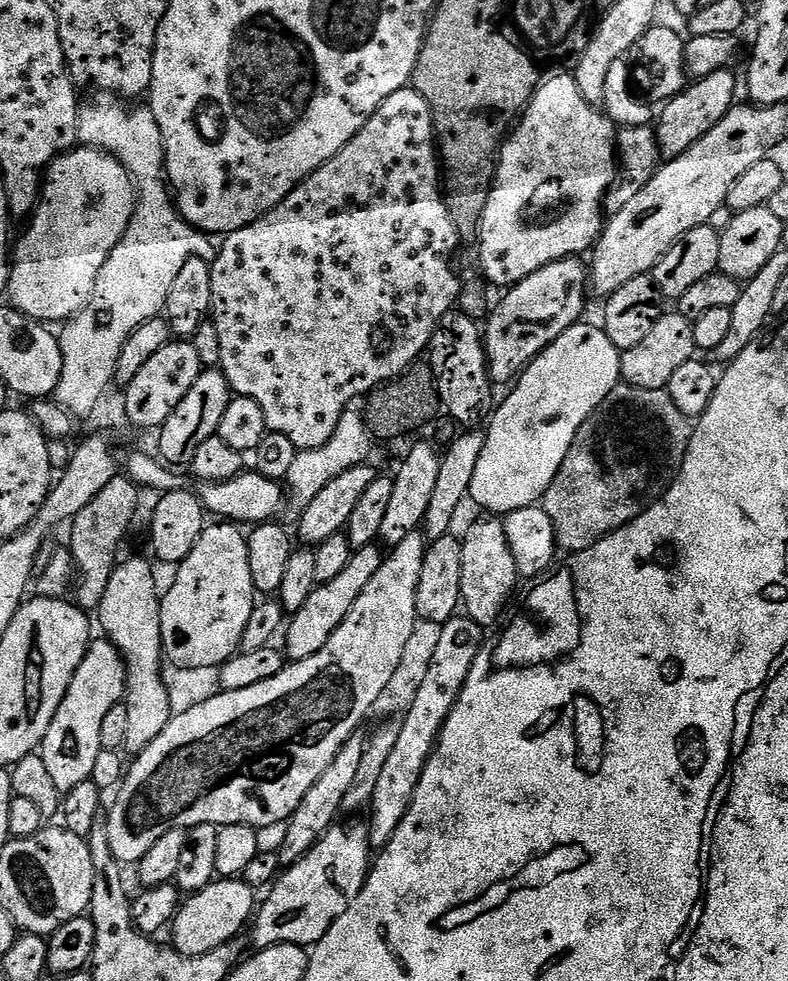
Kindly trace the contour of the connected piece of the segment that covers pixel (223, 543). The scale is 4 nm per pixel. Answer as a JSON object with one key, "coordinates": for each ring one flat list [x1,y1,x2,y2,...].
{"coordinates":[[212,523,205,527,202,538,198,538,194,550,190,550,188,557,175,569,176,577,173,578,168,592,166,588,160,602,162,642,169,665,182,668,219,668,220,665,231,660,233,656,237,655,242,642,242,634,246,630,246,622,250,622,250,614,256,609,258,603,254,578,250,578,247,535,235,523]]}

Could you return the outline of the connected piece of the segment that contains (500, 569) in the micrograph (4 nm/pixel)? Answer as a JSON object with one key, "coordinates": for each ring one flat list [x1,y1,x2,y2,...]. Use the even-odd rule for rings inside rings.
{"coordinates":[[496,518,488,519,492,520,472,525,461,541,463,546,461,601,466,614,483,628,490,628,490,625,497,622,517,582,520,582,517,563,503,523]]}

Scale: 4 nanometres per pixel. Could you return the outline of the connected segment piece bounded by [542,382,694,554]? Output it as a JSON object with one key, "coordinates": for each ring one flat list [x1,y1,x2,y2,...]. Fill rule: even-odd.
{"coordinates":[[623,382,617,384,615,390,592,411,590,418,586,422,582,422,582,426,578,430,578,434,574,438,574,442,570,446,570,450,558,470,554,482,550,482,550,486,544,491,542,507,553,522,559,551,561,553,564,552,564,554,571,554,581,552,590,546,599,544,610,533,626,527,630,521,642,515,650,505,655,504,668,491,668,487,671,486,672,481,676,479,676,474,679,472,682,462,686,458,686,450,690,446,693,427,693,421,688,419,686,414,682,414,681,410,678,410,667,390,662,388,658,390,642,390,641,388,633,388,631,384]]}

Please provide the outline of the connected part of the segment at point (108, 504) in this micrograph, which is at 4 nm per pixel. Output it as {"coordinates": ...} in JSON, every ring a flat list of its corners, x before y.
{"coordinates":[[118,474,106,487,98,493,98,498,90,502,70,522,72,528,72,542,70,549,76,563,78,579,74,587,74,600,85,610,99,609,102,594,106,594,106,586,116,568,120,547,132,528,132,519,140,508,141,489,127,475]]}

